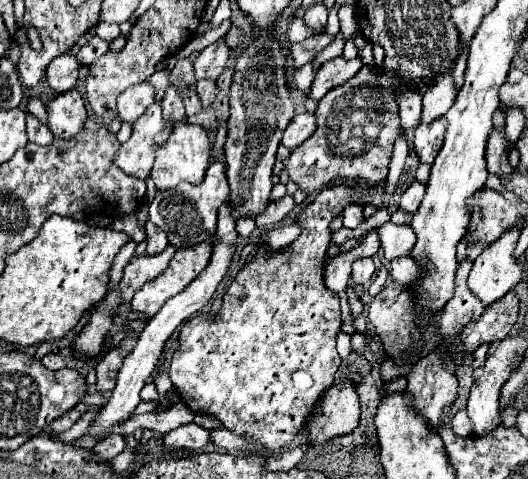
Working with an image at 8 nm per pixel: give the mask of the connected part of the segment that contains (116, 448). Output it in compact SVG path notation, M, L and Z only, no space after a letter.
M113 434L105 440L101 440L101 444L97 444L97 448L93 448L97 452L97 460L111 460L117 454L121 454L127 448L127 440L121 434Z

